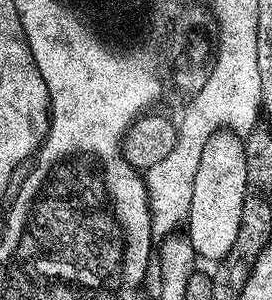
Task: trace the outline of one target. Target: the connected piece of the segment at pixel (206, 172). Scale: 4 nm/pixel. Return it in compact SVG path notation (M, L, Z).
M235 131L212 134L205 151L194 162L195 177L191 181L191 203L185 214L185 232L191 238L196 254L208 263L220 261L237 237L241 221L241 203L245 199L245 147L243 137Z

